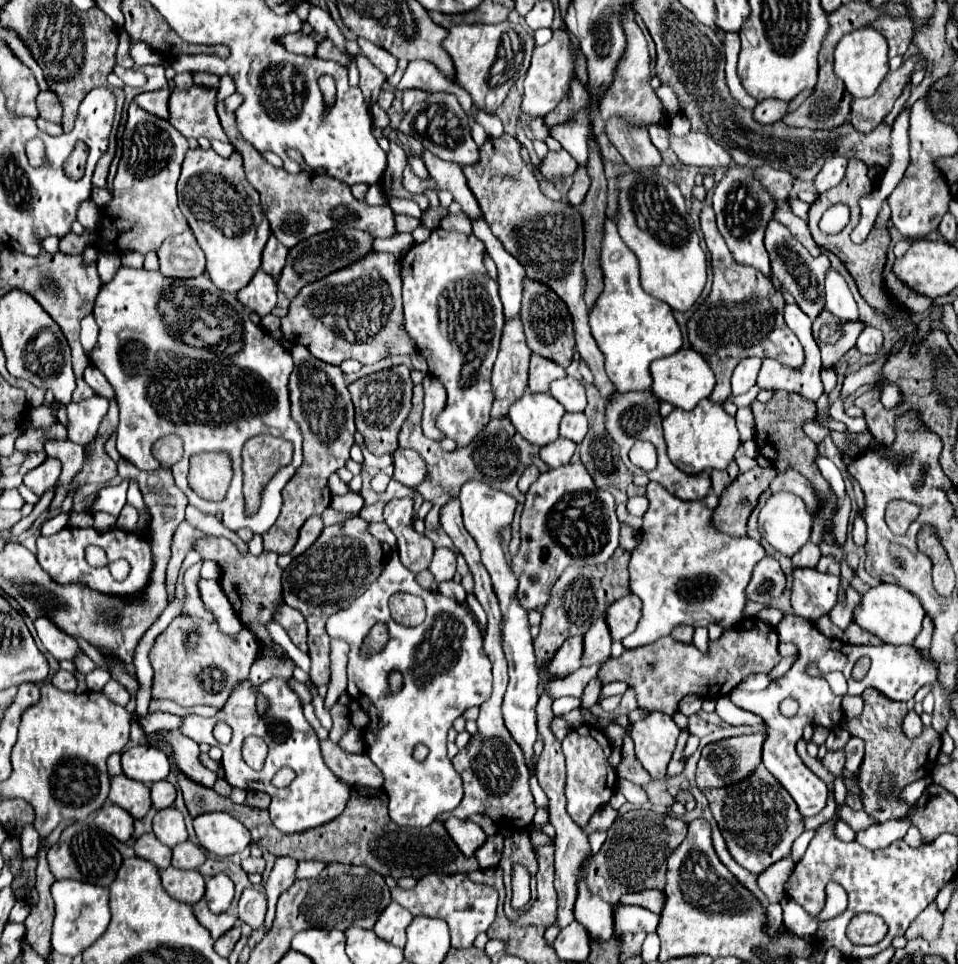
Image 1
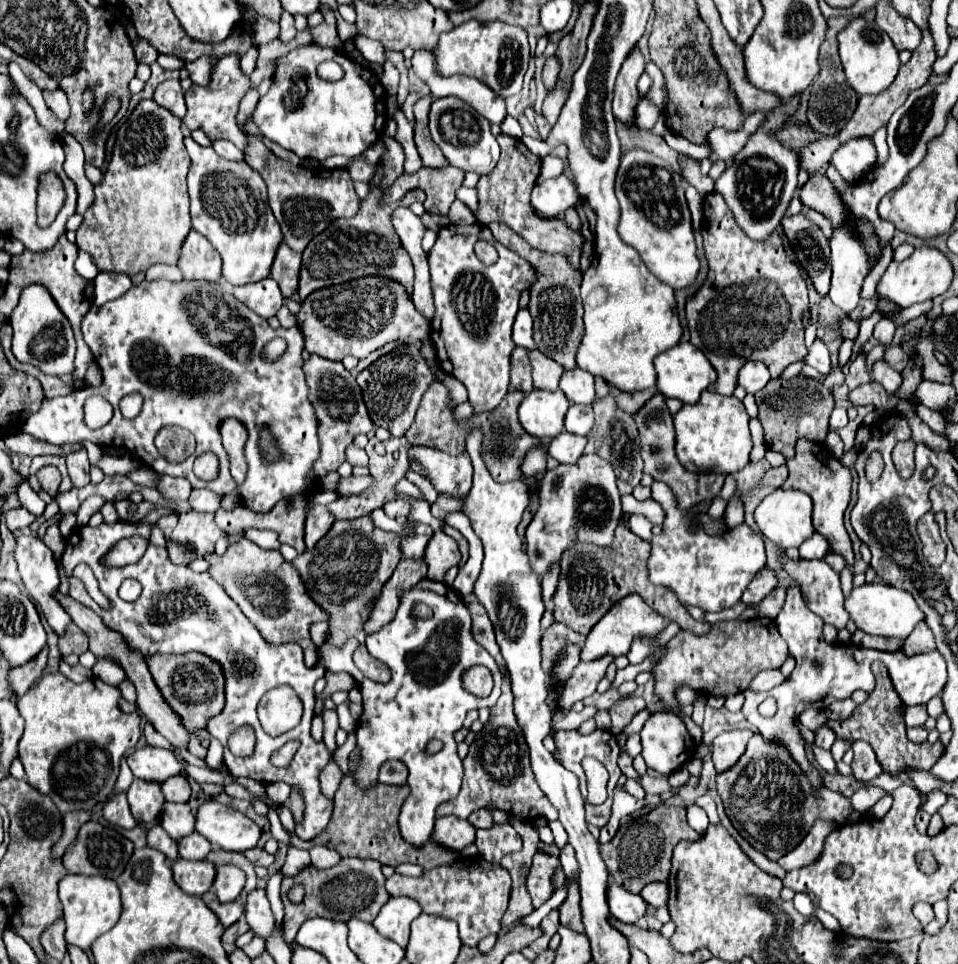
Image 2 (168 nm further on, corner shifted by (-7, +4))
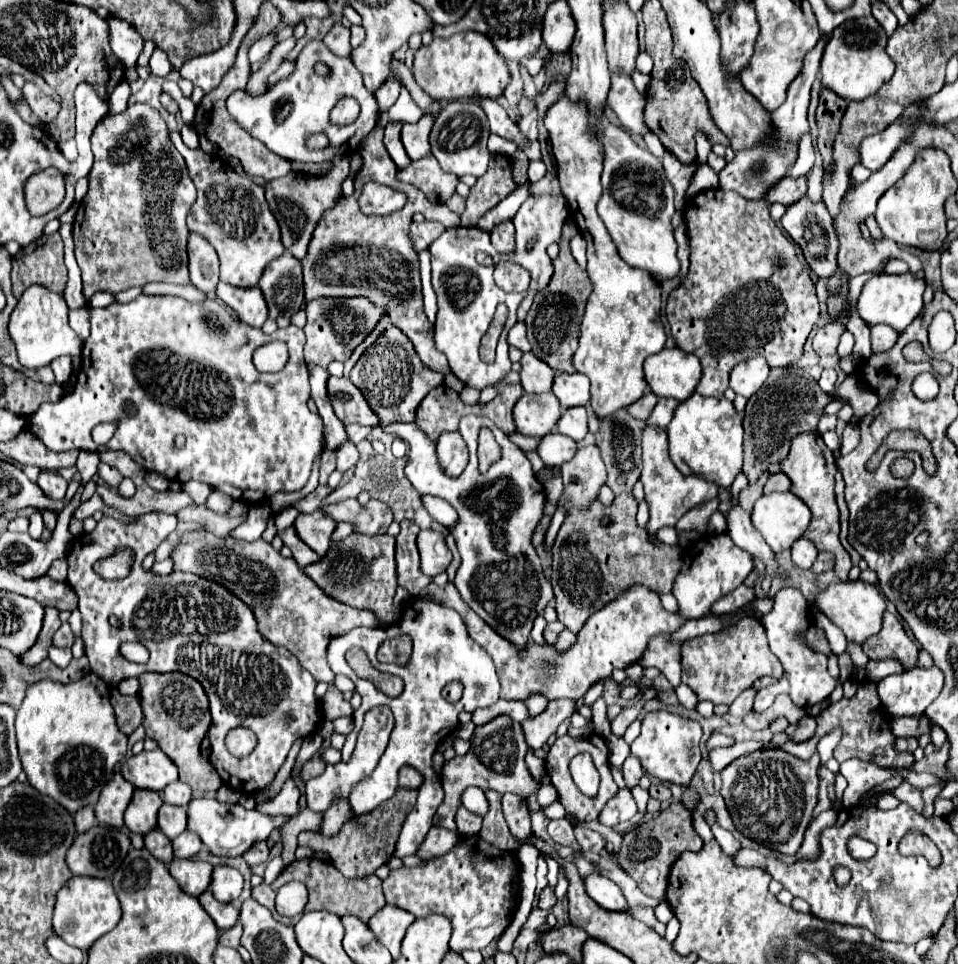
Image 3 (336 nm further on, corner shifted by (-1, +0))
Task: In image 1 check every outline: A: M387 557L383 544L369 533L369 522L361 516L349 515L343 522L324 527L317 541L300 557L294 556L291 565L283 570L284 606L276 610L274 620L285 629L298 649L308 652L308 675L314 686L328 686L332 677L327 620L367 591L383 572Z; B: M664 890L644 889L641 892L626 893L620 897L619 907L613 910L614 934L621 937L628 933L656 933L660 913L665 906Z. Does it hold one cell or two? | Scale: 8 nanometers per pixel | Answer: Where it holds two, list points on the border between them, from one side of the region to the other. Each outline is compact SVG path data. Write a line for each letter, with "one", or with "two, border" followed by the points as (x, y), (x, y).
A: two, border (284, 604), (292, 606), (302, 614), (307, 627), (306, 645), (308, 651)
B: two, border (621, 904), (644, 906), (659, 914)

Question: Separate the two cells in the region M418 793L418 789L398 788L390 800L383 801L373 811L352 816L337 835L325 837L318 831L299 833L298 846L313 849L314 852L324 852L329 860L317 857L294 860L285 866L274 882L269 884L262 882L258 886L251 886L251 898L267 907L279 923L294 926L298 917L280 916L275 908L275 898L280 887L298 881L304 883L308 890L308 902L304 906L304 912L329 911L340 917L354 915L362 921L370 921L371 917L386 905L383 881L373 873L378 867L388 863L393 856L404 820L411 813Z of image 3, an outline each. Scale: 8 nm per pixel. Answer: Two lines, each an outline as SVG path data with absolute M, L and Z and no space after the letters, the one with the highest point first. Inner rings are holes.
M398 788L390 800L383 801L373 811L352 816L337 835L325 837L315 831L303 831L297 838L298 846L313 849L314 852L324 852L330 862L347 879L355 879L373 875L381 865L388 863L393 856L395 843L404 820L411 813L418 798L418 789Z
M317 857L294 860L294 862L290 862L290 865L285 866L285 869L281 871L274 882L269 884L262 882L258 886L251 886L251 898L267 907L274 919L283 925L294 926L298 920L297 916L280 916L275 908L275 898L280 887L292 881L304 883L308 890L308 902L304 906L304 912L329 911L340 917L354 915L359 917L360 920L368 922L374 914L378 913L386 905L383 895L383 881L377 875L347 879L330 860L318 859Z

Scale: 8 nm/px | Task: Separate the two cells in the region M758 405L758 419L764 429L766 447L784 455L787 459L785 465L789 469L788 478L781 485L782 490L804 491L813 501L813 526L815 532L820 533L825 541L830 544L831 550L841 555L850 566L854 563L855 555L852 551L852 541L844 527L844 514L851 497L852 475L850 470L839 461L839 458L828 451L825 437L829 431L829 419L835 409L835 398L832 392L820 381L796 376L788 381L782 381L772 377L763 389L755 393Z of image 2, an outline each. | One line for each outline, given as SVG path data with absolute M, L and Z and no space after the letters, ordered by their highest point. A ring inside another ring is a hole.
M802 376L788 381L772 377L763 389L755 393L755 399L767 449L781 453L788 460L795 454L798 440L826 444L825 437L829 431L831 413L835 409L835 398L822 382Z
M798 440L795 443L795 454L785 463L789 469L788 478L781 485L782 490L804 491L813 501L813 526L830 544L831 550L841 555L850 566L854 563L852 541L844 527L844 514L851 497L852 475L850 470L830 454L826 444L813 444L812 441Z

